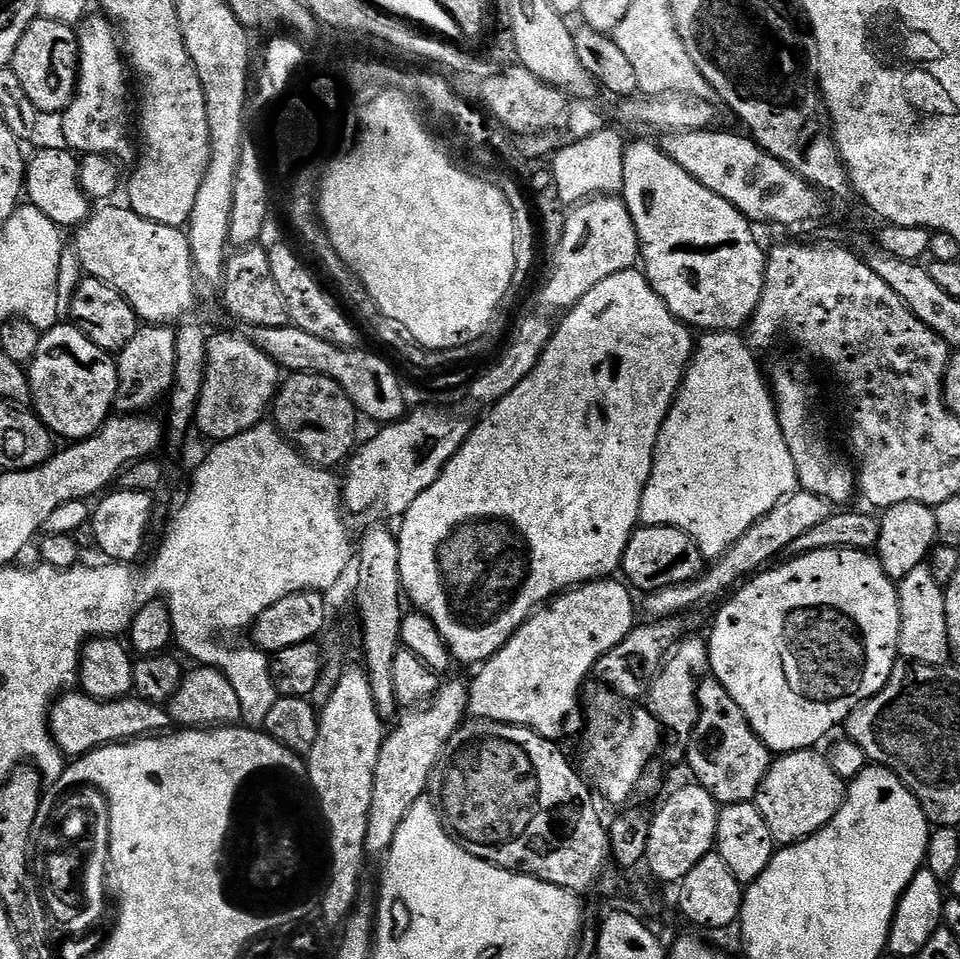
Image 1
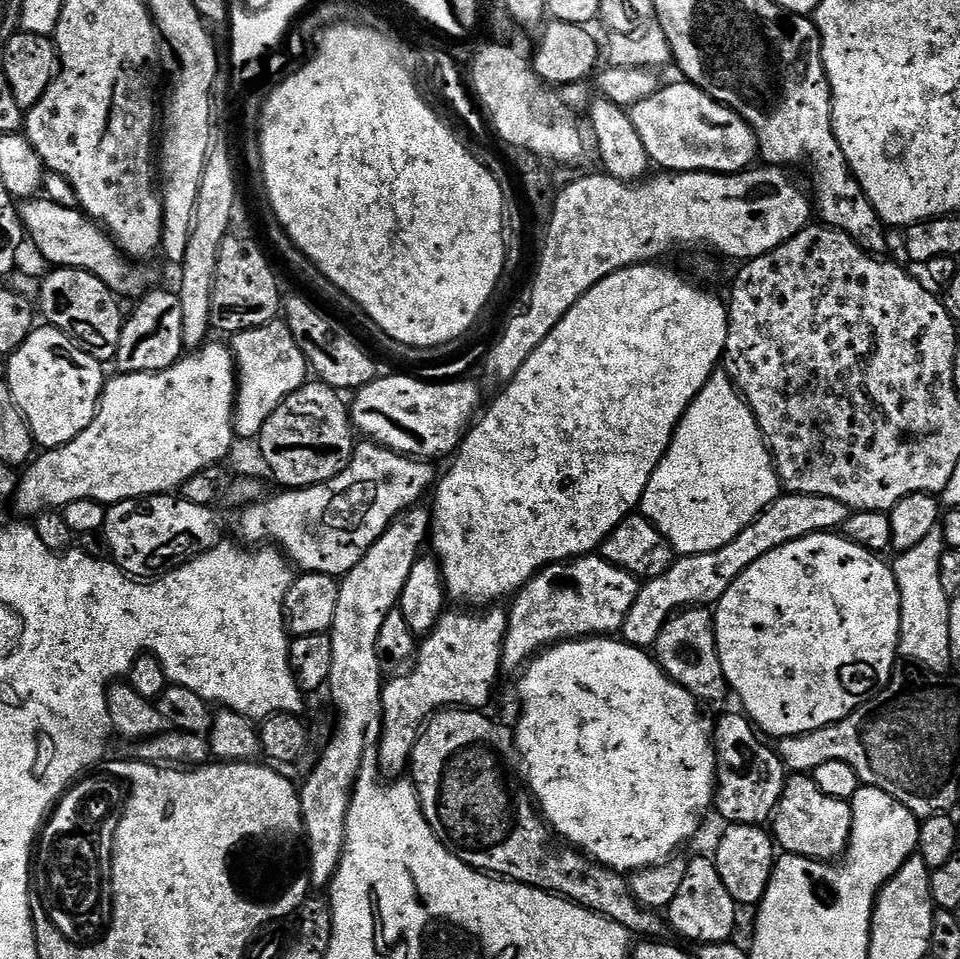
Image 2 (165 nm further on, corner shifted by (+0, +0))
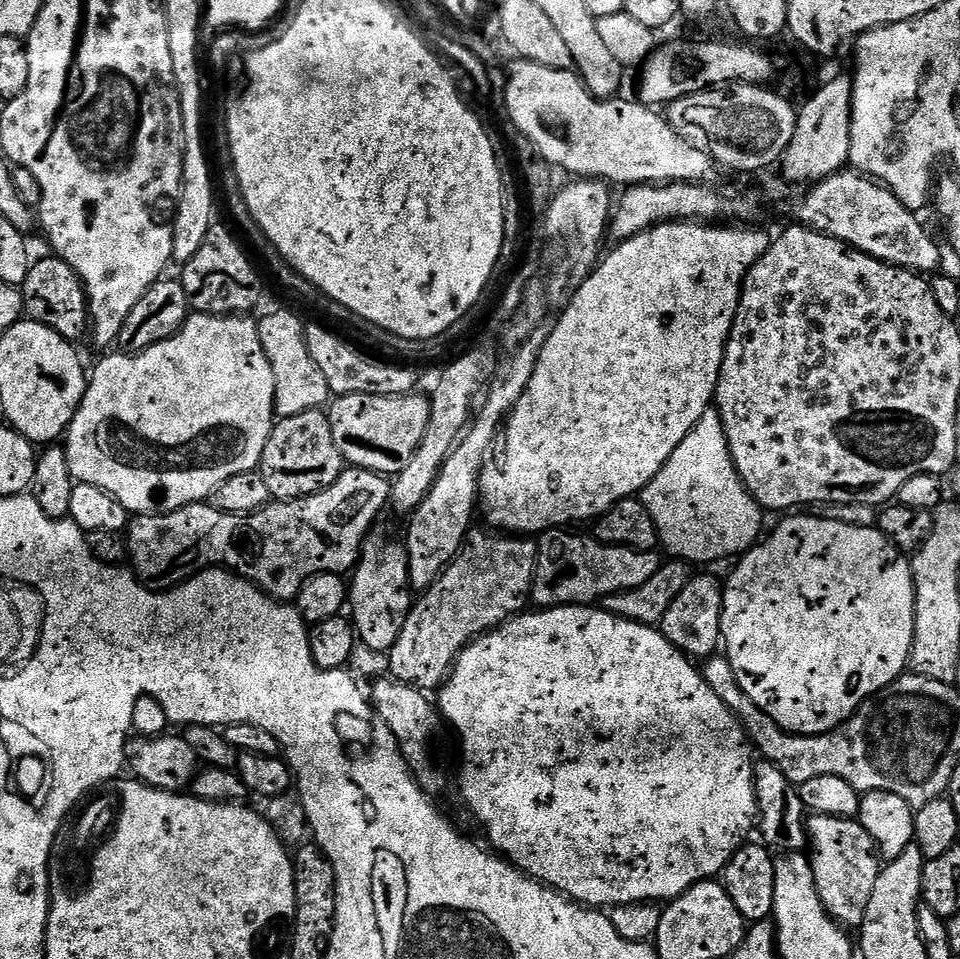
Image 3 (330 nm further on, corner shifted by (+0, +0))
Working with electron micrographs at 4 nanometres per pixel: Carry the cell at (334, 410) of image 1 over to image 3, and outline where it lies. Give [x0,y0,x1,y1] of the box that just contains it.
[260,408,346,500]

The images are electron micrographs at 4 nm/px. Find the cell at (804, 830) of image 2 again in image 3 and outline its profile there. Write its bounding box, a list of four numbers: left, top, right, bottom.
[806,813,882,929]

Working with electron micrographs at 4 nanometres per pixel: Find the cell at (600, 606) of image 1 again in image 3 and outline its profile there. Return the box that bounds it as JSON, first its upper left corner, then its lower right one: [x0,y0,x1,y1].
[530,528,662,609]

